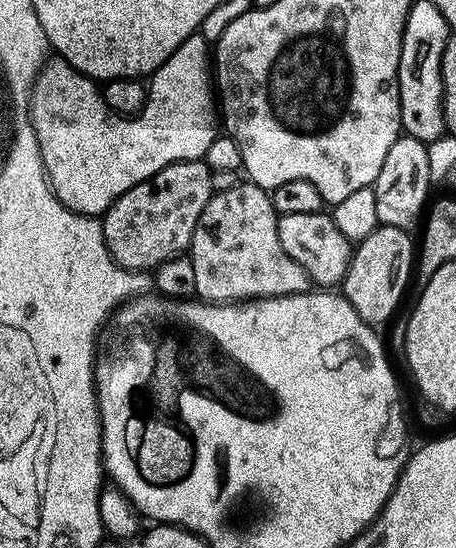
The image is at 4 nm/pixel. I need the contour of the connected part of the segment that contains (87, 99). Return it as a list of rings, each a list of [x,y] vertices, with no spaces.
[[[199,34],[181,42],[178,50],[150,77],[146,101],[141,111],[130,118],[112,112],[103,101],[103,93],[96,81],[78,72],[62,58],[48,59],[31,88],[31,125],[51,190],[66,208],[83,216],[102,217],[108,206],[125,194],[125,190],[137,186],[137,182],[145,182],[157,174],[157,170],[173,162],[204,159],[217,135],[215,124],[217,128],[213,60],[209,55],[208,41]]]

